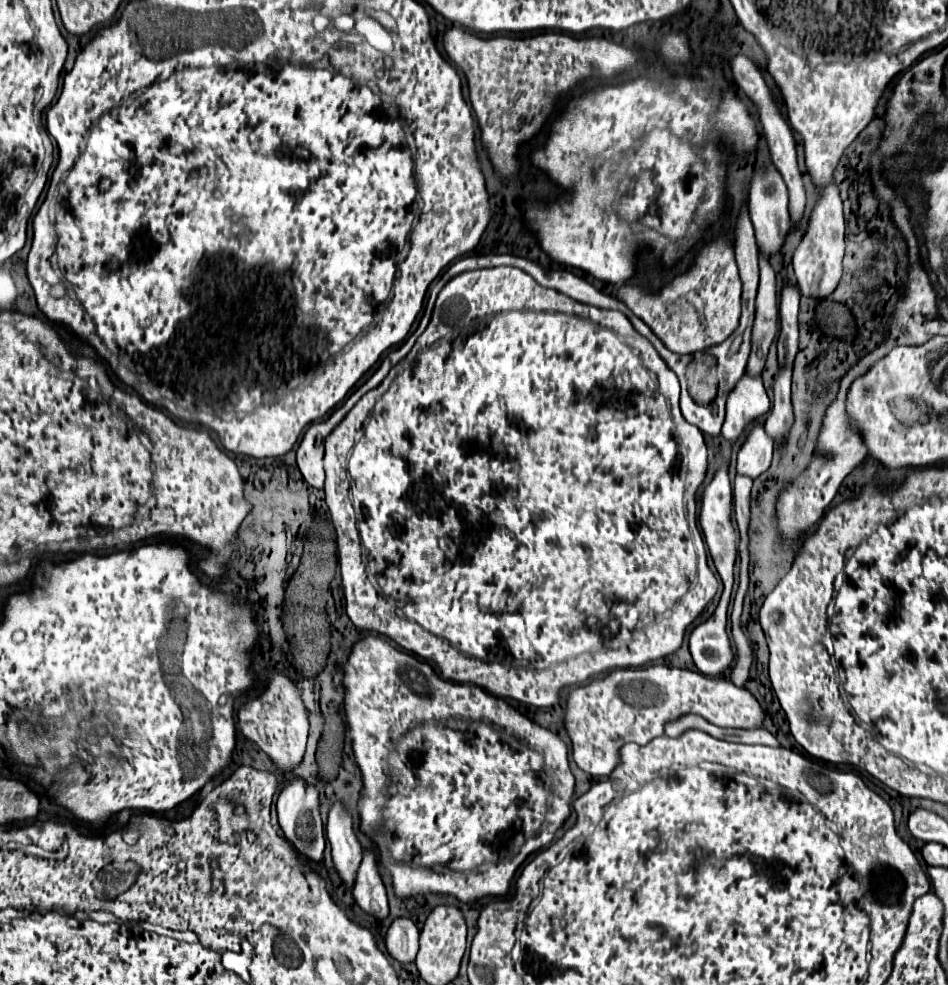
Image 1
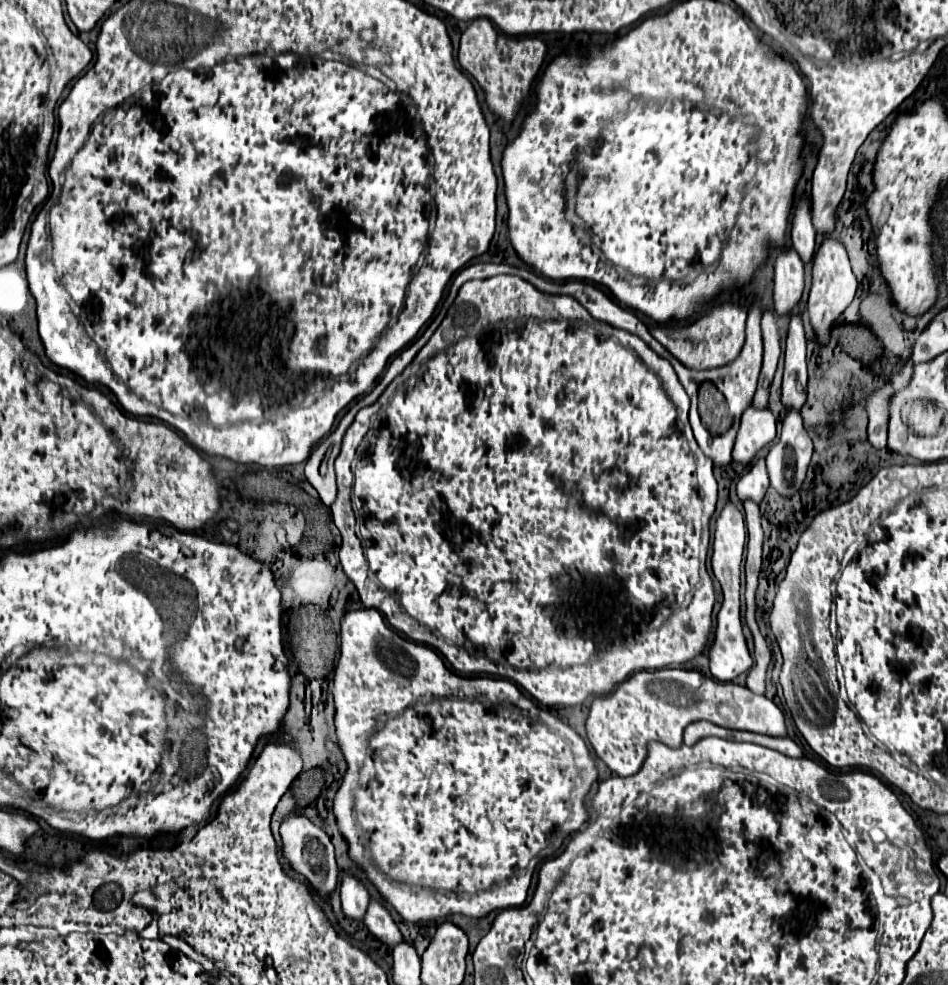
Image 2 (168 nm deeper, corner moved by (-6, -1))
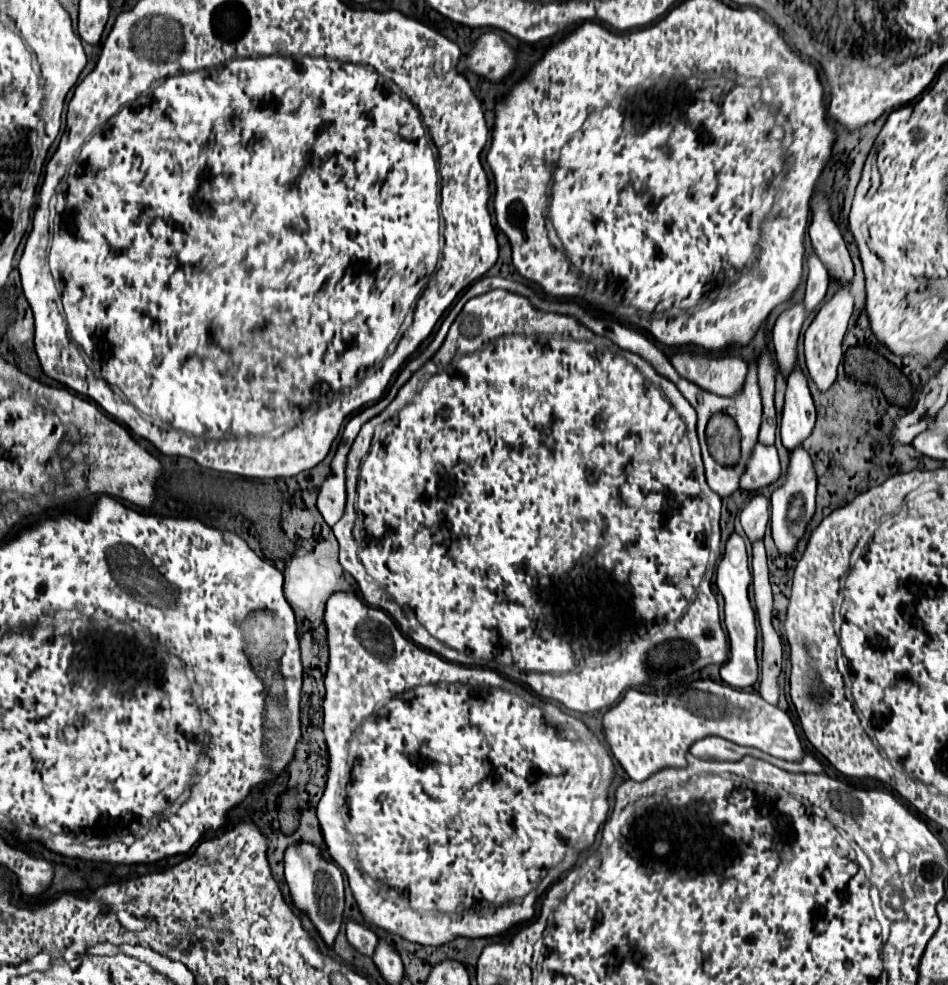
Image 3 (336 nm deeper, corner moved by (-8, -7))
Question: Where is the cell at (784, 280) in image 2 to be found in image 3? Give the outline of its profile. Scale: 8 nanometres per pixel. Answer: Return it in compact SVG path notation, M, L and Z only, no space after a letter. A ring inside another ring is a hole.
M798 301L780 313L780 317L776 319L776 325L772 329L774 355L776 355L780 369L786 375L792 371L792 367L796 365L796 359L798 359L796 341L798 341L804 319L806 319L804 301Z

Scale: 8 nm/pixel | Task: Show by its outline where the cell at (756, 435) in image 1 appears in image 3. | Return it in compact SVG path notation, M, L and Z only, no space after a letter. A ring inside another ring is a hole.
M754 493L748 503L744 505L742 513L740 513L740 523L744 533L748 535L750 541L762 539L766 525L770 519L770 511L768 511L768 497L764 497L762 493Z

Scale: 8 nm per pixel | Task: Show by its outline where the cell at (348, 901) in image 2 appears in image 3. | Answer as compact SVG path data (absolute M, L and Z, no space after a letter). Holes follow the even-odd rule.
M348 921L346 923L346 937L348 937L350 945L354 945L360 953L364 953L364 955L372 955L374 953L374 947L376 947L378 937L370 929L370 925Z

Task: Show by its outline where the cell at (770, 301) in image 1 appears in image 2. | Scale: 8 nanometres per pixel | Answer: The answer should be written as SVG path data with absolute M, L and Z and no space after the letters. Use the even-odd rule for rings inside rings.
M764 311L762 317L762 341L764 341L764 363L758 381L758 389L754 395L754 407L768 407L768 391L772 377L776 373L778 357L780 357L780 335L776 325L776 315L772 311Z

